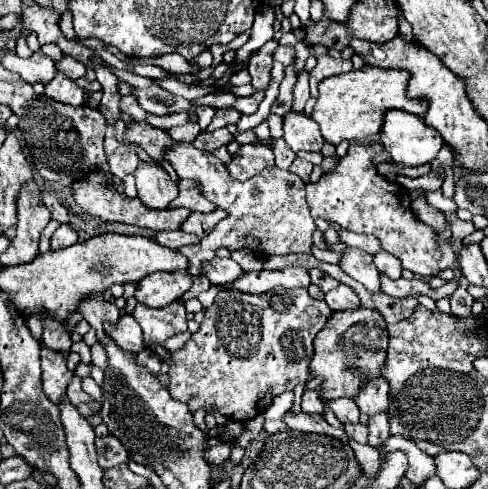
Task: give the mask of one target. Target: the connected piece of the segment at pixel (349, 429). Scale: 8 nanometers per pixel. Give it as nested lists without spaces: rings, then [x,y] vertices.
[[[347,423],[347,425],[343,425],[343,427],[345,427],[345,433],[347,433],[349,437],[353,437],[355,441],[367,443],[367,435],[369,435],[367,425],[363,425],[363,423]]]

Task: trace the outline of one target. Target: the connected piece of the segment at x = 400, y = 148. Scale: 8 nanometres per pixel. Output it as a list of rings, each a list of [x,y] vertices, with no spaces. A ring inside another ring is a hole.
[[[389,111],[379,139],[395,165],[409,167],[431,163],[443,147],[441,135],[407,111]]]

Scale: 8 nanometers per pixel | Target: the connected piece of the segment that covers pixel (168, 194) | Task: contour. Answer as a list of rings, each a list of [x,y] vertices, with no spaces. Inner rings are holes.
[[[139,163],[135,171],[137,197],[149,209],[167,209],[177,197],[177,185],[171,181],[167,171],[153,163]]]

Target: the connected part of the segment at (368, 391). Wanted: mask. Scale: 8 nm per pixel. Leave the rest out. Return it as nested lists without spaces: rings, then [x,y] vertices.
[[[379,377],[379,379],[371,379],[369,383],[363,383],[355,403],[357,403],[361,413],[367,413],[367,415],[385,413],[389,407],[389,383],[387,383],[387,379]]]

